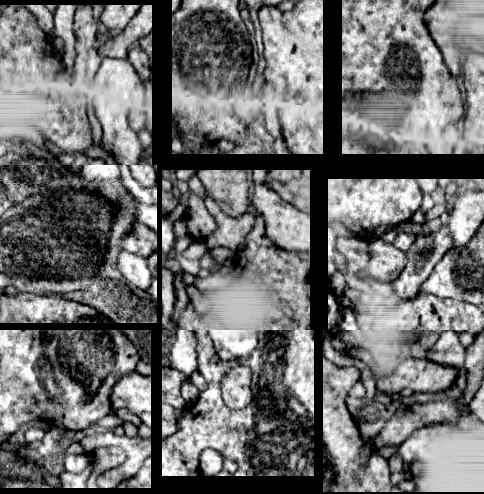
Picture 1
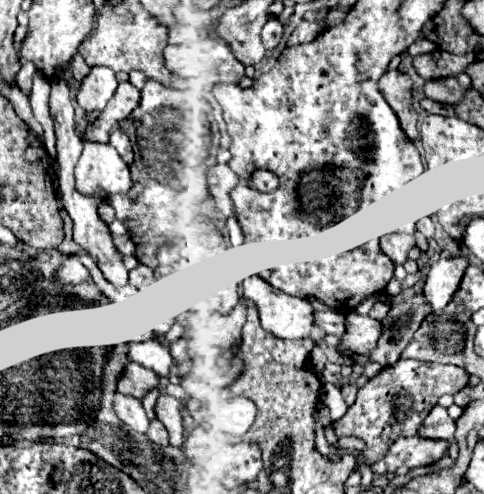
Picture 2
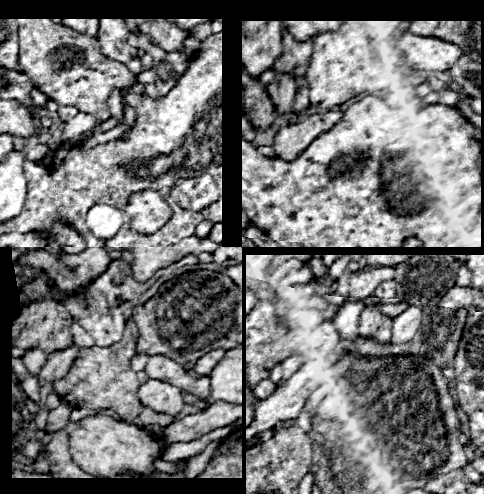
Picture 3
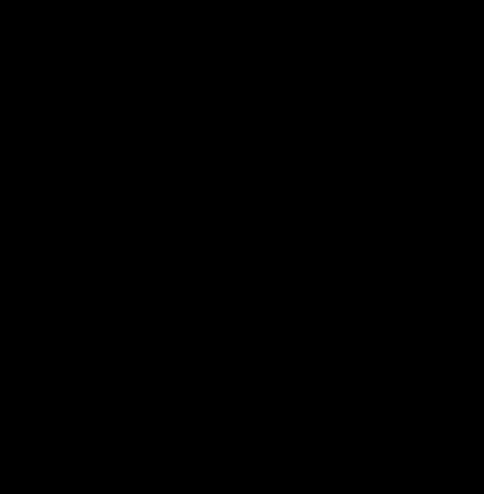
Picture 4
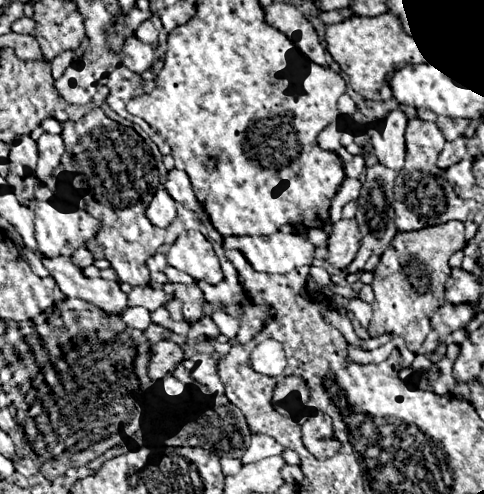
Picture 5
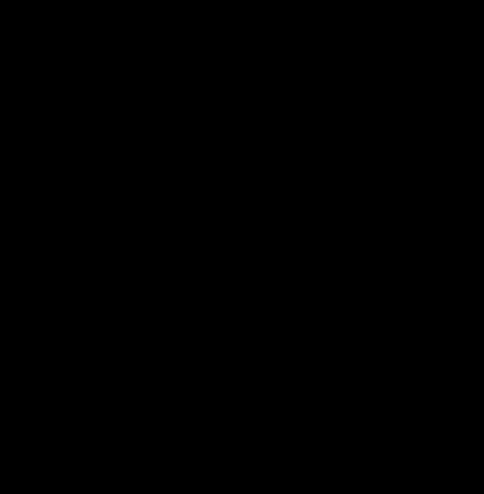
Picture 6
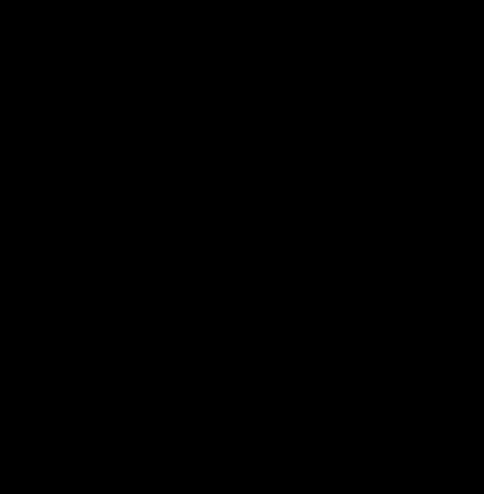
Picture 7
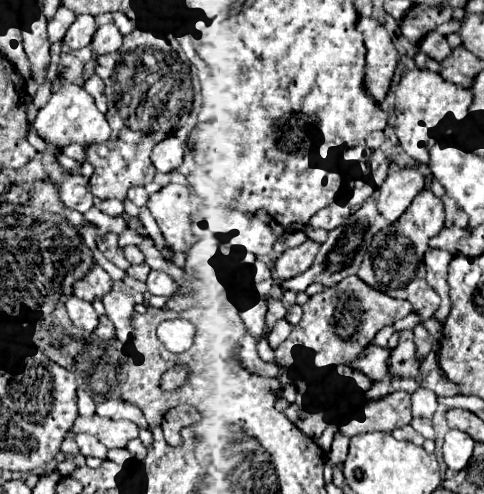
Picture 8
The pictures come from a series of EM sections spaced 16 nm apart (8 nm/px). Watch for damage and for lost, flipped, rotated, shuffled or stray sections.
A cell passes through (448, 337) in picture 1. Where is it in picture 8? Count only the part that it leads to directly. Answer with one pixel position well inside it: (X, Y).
(372, 362)

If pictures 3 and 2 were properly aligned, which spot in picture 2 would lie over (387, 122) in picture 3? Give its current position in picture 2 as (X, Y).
(392, 181)

